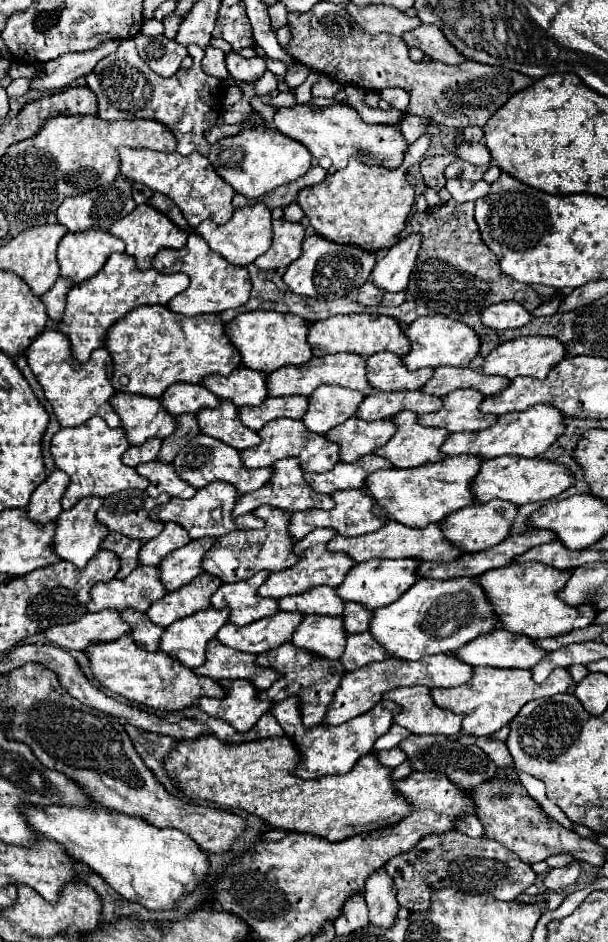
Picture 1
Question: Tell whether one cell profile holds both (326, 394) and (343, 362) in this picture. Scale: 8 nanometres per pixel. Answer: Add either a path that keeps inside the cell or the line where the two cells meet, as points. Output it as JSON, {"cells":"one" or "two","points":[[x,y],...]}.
{"cells":"two","points":[[308,398],[309,395],[313,394],[313,391],[315,391],[317,387],[326,384],[354,389],[363,393],[364,396]]}

